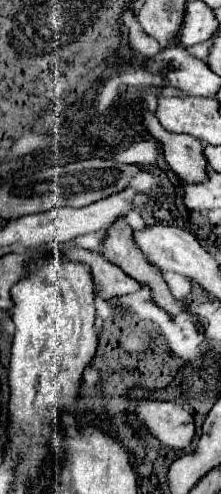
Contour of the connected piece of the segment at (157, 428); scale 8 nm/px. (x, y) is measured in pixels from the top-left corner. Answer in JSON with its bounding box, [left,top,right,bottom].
[138,400,196,450]

